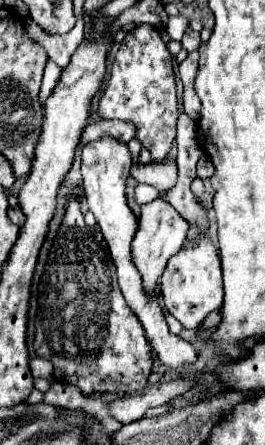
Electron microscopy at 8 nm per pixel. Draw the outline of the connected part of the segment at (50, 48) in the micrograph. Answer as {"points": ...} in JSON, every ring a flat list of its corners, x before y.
{"points":[[76,17,75,27,65,35,47,35,35,22,26,24,27,35,38,42,45,51,47,57,53,59,59,67,65,67,69,63,69,57,73,55,77,43,81,43,84,37,85,21,83,17]]}

